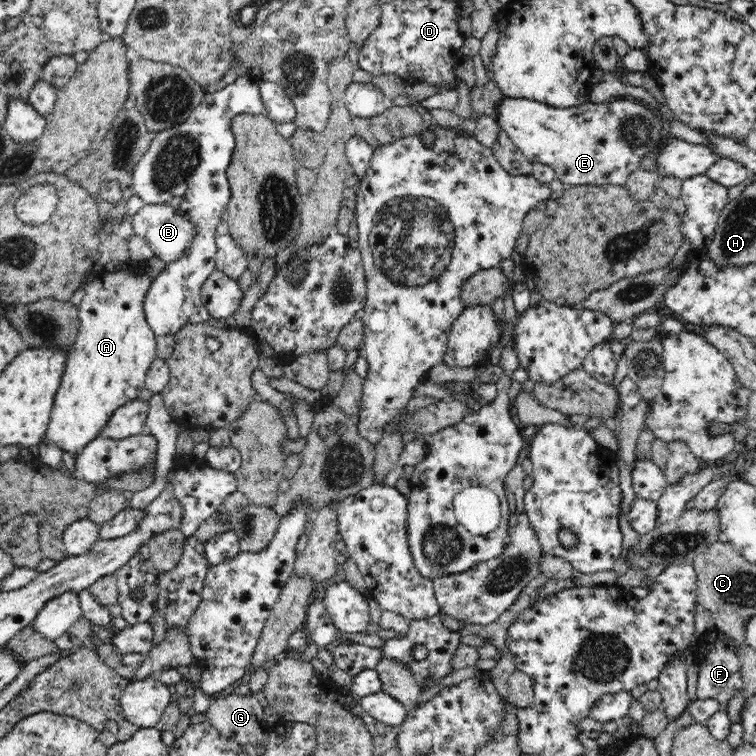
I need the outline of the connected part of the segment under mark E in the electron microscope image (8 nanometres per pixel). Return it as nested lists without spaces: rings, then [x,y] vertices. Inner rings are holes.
[[[506,96],[498,106],[497,124],[528,161],[532,164],[540,162],[550,166],[557,180],[572,187],[603,184],[625,185],[630,174],[640,168],[641,161],[646,154],[650,151],[658,151],[664,144],[666,139],[662,136],[662,130],[668,127],[665,118],[662,116],[657,118],[654,110],[650,110],[643,102],[613,100],[598,104],[589,101],[580,106],[562,109],[528,98]]]

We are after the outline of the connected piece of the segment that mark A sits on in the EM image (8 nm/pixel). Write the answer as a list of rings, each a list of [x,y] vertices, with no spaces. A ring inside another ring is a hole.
[[[134,263],[125,272],[106,271],[99,267],[92,272],[91,281],[85,287],[85,294],[78,306],[78,336],[67,354],[48,430],[44,434],[44,443],[52,443],[60,448],[61,452],[70,452],[75,456],[91,440],[99,436],[116,409],[138,399],[138,394],[145,386],[147,370],[157,358],[156,335],[144,314],[144,300],[151,284],[152,278],[143,270],[142,263]]]

